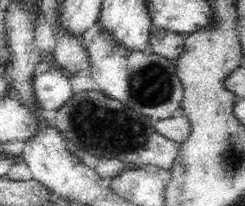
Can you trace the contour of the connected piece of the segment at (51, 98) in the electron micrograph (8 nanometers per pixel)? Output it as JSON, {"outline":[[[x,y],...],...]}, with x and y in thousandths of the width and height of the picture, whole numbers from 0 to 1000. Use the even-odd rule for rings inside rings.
{"outline":[[[241,330],[143,359],[131,422],[167,534],[208,549],[241,534],[302,456],[286,374]]]}

